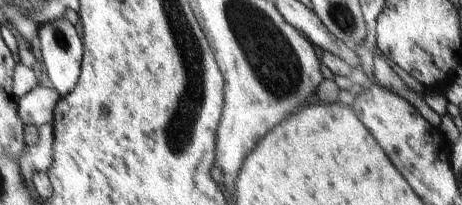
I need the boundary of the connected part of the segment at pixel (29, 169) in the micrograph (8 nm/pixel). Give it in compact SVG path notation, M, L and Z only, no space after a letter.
M43 125L38 128L39 142L28 145L19 158L19 170L25 182L30 181L32 172L49 172L53 164L53 146L55 135L53 125Z

